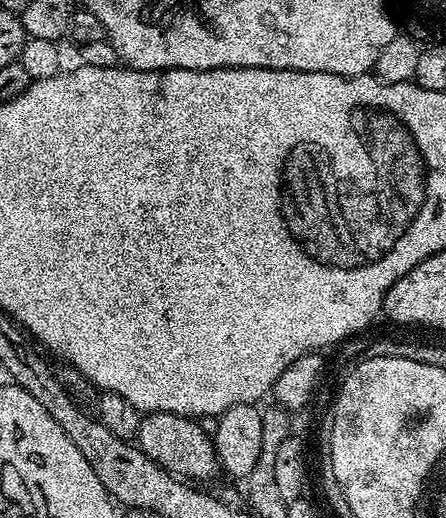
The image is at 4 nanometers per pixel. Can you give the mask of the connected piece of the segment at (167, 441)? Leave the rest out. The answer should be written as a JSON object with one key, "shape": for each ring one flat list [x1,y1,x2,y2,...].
{"shape":[[149,412,141,415,140,425,136,431,135,443,157,464,177,478,188,482,208,480,218,472,216,448,211,435,204,433,203,423,187,416,177,416,169,412]]}

